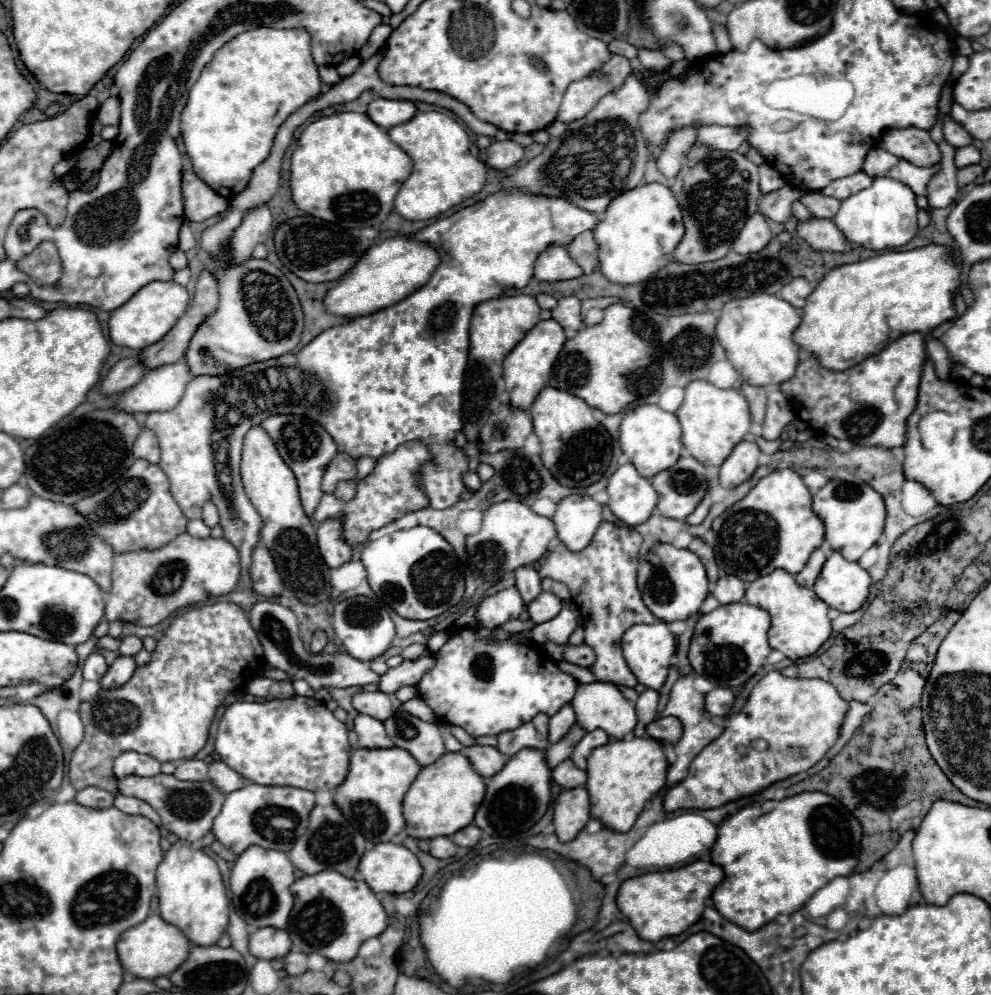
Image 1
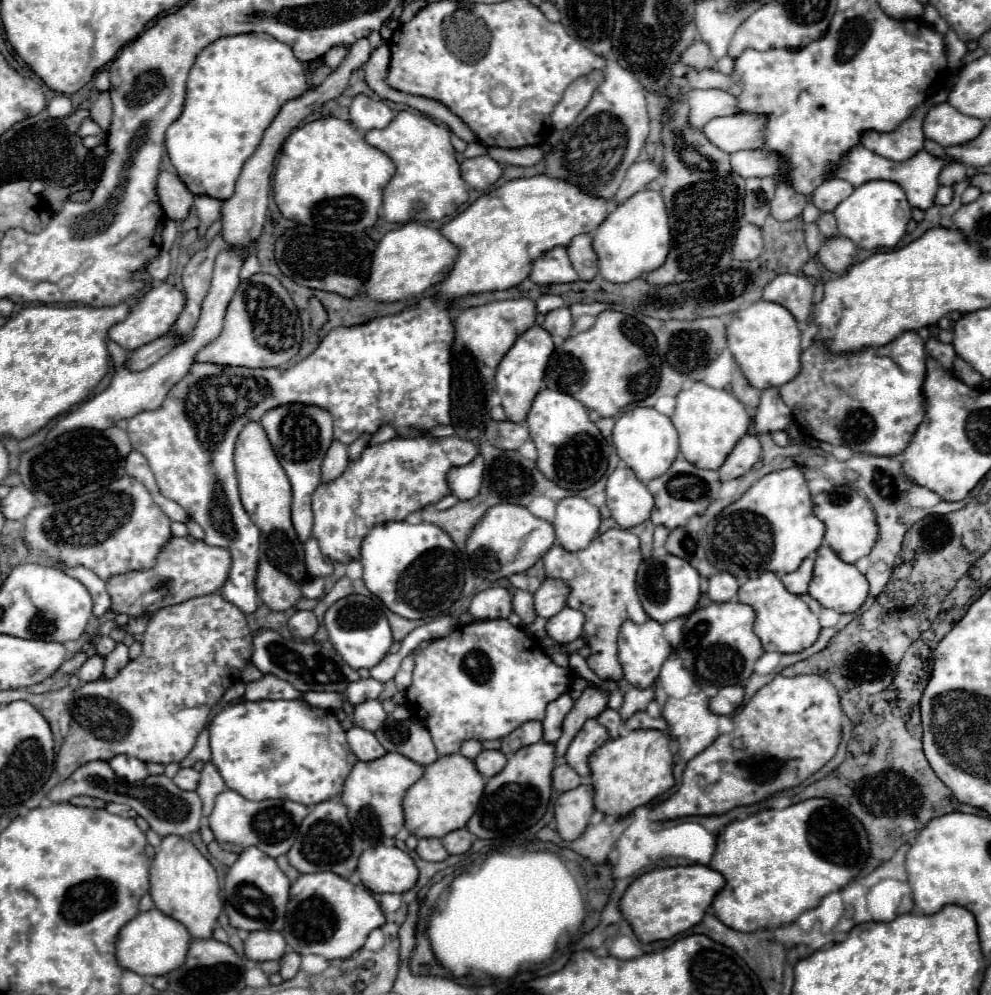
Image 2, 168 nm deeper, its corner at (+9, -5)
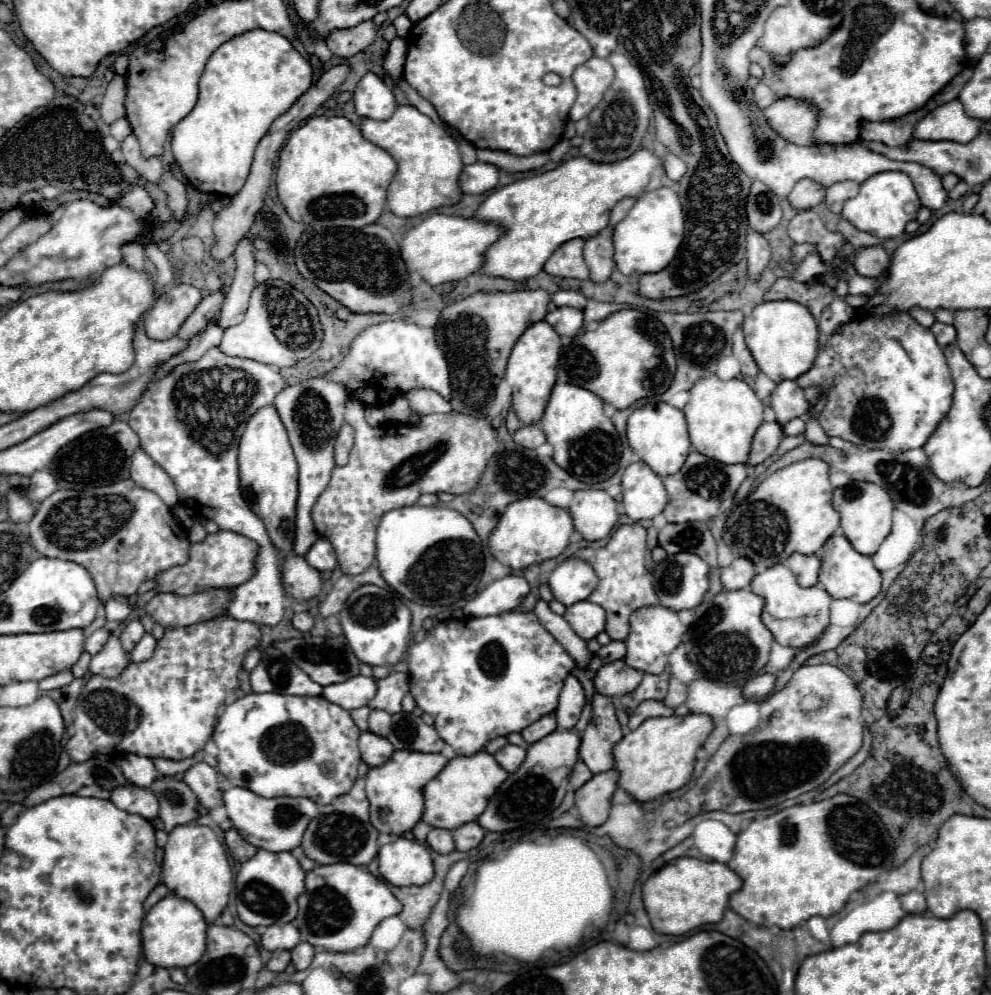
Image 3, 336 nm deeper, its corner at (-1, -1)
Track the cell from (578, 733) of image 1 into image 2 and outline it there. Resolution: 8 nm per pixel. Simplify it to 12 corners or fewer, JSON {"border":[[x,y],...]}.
{"border":[[589,685],[563,721],[557,757],[583,727],[607,709],[607,693]]}

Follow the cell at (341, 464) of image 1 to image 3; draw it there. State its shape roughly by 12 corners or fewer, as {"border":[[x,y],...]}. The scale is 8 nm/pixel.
{"border":[[345,423],[335,443],[335,463],[347,465],[353,427]]}

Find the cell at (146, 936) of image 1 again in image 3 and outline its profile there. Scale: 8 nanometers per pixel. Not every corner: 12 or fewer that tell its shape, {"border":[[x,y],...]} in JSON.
{"border":[[167,895],[143,919],[143,957],[163,969],[205,953],[207,921]]}

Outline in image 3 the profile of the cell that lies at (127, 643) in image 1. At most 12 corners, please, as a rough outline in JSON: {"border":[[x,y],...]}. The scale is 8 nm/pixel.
{"border":[[97,629],[87,637],[85,651],[91,655],[99,653],[111,631]]}

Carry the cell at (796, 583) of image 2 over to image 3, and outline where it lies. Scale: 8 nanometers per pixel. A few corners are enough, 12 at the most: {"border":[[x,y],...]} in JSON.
{"border":[[793,553],[785,565],[801,587],[817,585],[821,559]]}

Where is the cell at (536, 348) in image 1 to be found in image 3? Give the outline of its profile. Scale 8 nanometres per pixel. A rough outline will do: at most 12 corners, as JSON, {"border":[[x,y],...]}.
{"border":[[533,323],[505,379],[523,425],[537,423],[557,379],[561,337]]}

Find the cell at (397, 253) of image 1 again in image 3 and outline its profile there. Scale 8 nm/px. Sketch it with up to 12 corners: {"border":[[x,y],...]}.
{"border":[[433,213],[399,241],[429,285],[481,269],[501,235],[473,217]]}

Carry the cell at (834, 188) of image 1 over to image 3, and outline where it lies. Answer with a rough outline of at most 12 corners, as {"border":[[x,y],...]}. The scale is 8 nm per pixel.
{"border":[[841,181],[827,189],[825,205],[841,213],[843,203],[857,195],[859,183]]}

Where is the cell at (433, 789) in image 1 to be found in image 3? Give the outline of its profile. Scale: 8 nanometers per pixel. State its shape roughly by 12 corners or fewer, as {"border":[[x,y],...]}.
{"border":[[493,755],[453,757],[425,789],[423,821],[475,821],[507,771]]}

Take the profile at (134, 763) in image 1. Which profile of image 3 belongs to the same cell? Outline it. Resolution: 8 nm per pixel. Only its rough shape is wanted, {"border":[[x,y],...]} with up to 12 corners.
{"border":[[125,753],[115,763],[137,787],[157,777],[149,757]]}

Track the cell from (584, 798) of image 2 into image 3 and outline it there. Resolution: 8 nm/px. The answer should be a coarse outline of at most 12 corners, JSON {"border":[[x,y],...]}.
{"border":[[617,771],[593,775],[575,791],[579,819],[599,827],[609,817]]}

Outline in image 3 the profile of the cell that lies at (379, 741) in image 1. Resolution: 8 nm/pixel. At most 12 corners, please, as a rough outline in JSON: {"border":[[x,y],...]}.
{"border":[[371,731],[361,733],[359,749],[369,767],[383,765],[393,745]]}

